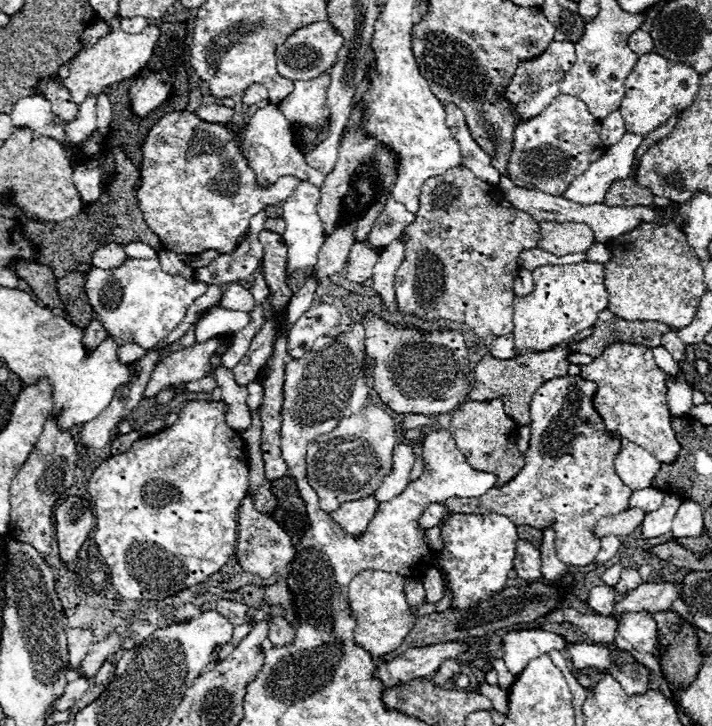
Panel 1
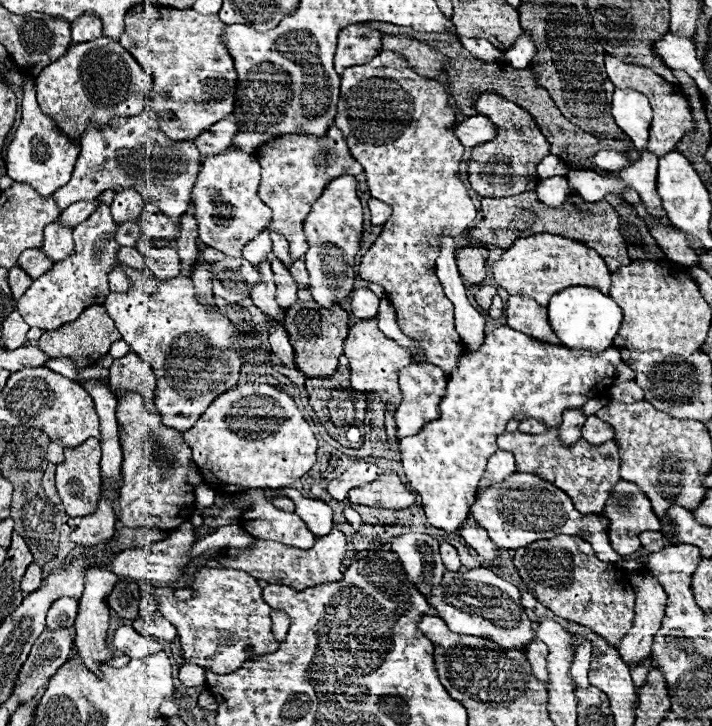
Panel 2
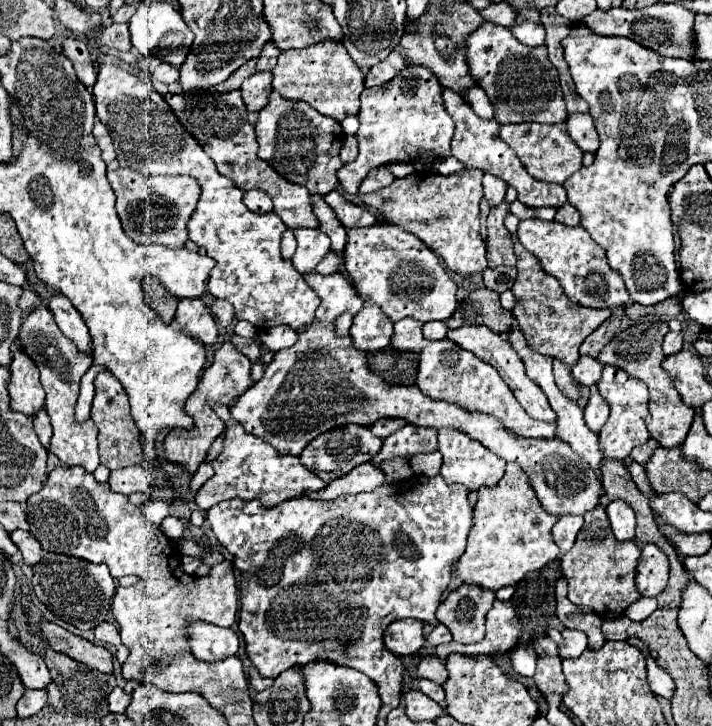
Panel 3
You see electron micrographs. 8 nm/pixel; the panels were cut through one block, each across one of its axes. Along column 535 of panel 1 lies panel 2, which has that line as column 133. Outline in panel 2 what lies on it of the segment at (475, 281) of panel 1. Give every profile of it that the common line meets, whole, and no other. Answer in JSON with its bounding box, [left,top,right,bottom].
[116,220,140,246]

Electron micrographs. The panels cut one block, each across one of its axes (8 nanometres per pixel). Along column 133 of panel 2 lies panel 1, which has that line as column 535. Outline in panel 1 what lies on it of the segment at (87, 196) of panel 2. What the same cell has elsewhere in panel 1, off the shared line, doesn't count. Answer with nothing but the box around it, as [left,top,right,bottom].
[508,94,606,196]

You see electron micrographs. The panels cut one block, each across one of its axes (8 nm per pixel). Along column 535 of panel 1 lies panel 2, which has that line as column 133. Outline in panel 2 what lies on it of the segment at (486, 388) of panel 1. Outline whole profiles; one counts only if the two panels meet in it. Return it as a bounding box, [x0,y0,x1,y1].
[110,352,156,400]

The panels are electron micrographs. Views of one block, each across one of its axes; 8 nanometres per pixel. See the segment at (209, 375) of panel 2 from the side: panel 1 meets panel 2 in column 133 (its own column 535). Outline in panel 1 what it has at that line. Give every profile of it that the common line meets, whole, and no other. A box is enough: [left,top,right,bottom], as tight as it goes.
[514,262,608,352]

